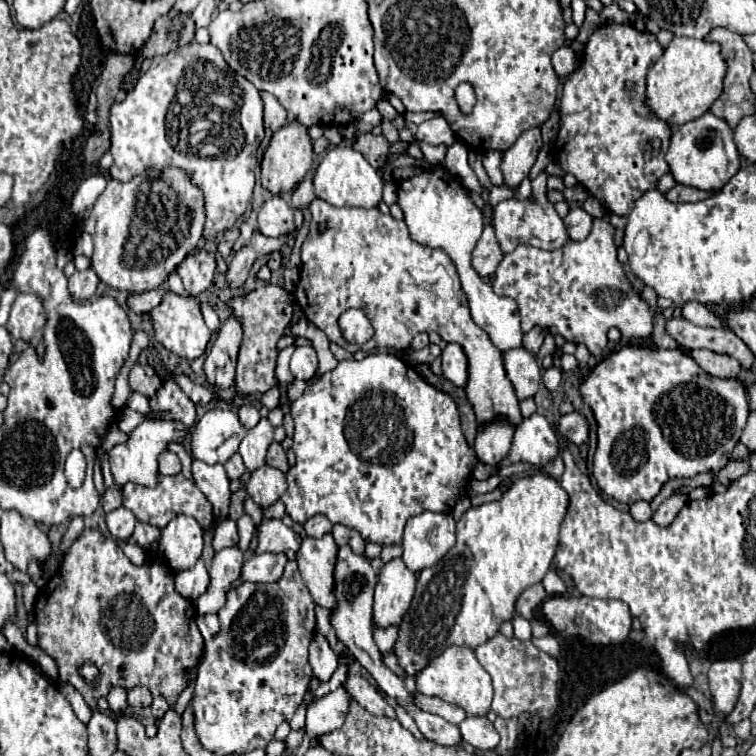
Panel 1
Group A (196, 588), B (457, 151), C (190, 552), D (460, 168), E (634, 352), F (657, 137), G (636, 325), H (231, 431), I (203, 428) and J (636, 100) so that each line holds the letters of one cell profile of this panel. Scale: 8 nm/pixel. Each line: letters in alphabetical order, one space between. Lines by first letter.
A
B D
C
E
F J
G
H I

